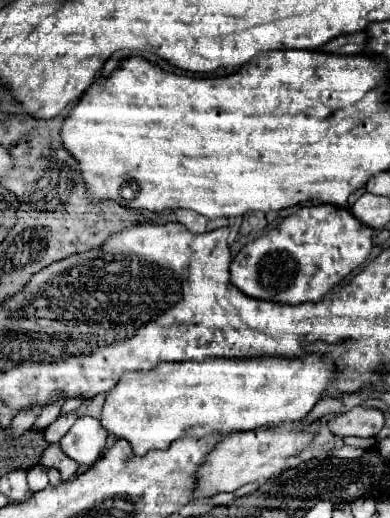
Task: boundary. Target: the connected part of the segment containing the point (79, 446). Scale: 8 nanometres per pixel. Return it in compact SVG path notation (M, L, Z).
M83 416L77 418L69 432L59 440L59 446L65 456L75 460L79 466L93 466L105 448L107 436L101 432L97 418Z

